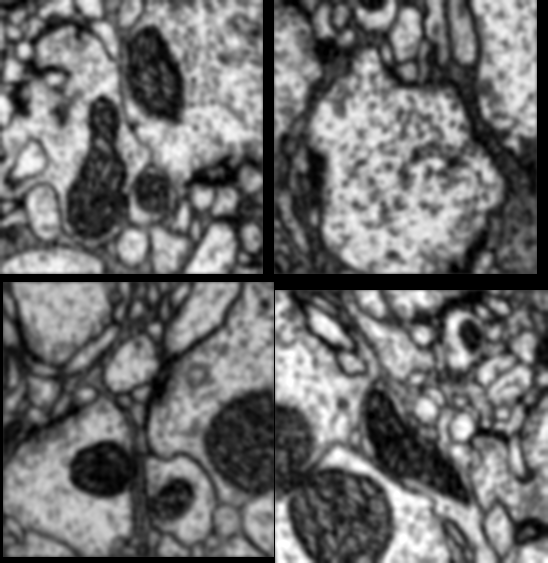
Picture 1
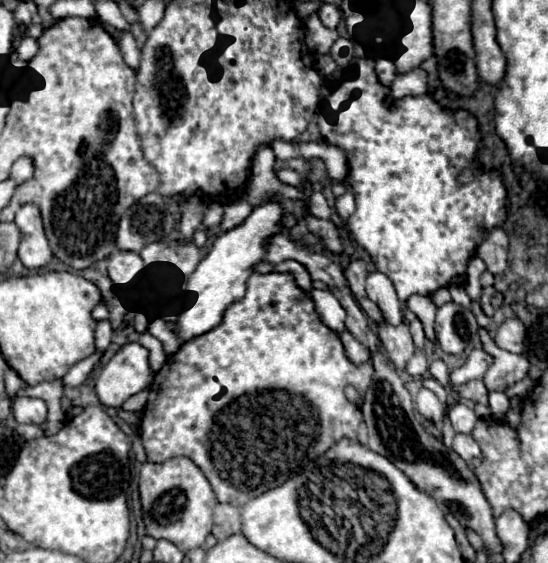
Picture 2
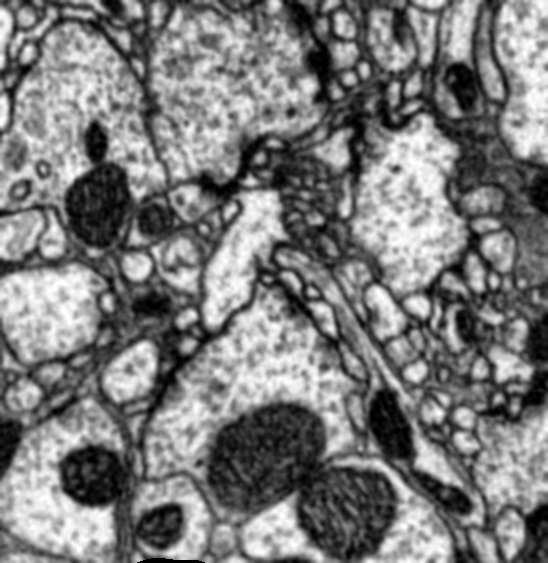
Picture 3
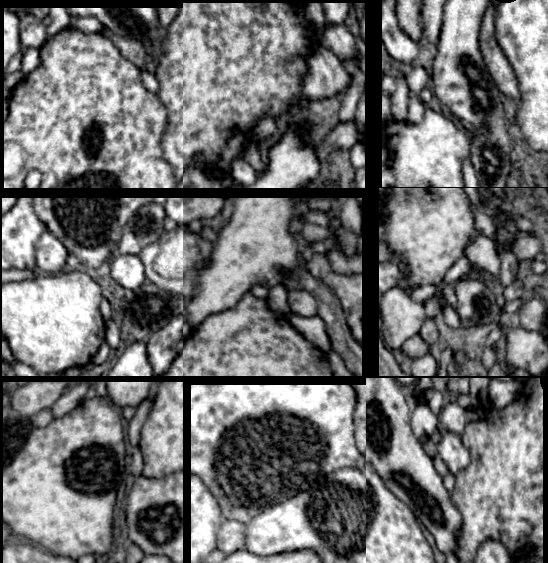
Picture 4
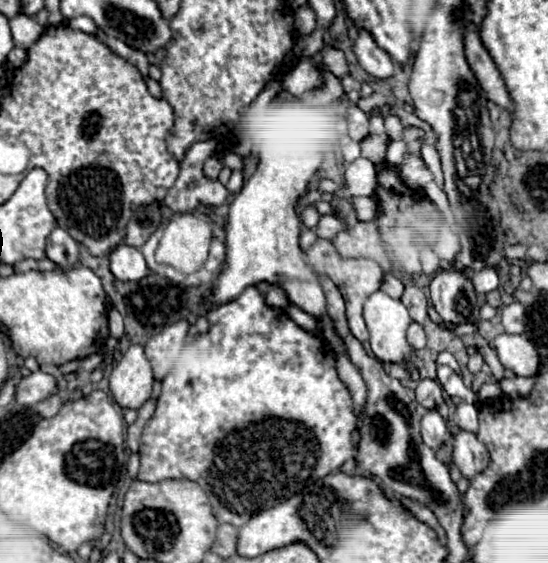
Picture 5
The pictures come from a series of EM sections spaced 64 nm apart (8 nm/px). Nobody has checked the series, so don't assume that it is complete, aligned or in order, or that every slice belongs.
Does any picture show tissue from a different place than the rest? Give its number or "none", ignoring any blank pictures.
none

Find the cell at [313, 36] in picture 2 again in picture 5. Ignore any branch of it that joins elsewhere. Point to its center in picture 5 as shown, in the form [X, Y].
[333, 58]

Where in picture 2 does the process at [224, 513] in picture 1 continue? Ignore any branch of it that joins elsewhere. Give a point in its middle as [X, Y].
[227, 518]

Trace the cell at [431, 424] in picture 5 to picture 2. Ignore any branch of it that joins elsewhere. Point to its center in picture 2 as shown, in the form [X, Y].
[428, 405]

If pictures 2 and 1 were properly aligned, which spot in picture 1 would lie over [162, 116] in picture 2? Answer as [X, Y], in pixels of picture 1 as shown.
[149, 100]

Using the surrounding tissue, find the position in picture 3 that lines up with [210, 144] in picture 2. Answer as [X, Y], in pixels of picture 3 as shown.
[210, 146]

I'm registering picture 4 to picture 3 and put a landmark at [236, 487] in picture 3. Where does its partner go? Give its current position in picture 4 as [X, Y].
[241, 485]

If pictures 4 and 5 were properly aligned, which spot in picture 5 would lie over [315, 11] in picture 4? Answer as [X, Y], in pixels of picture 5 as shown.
[307, 21]

